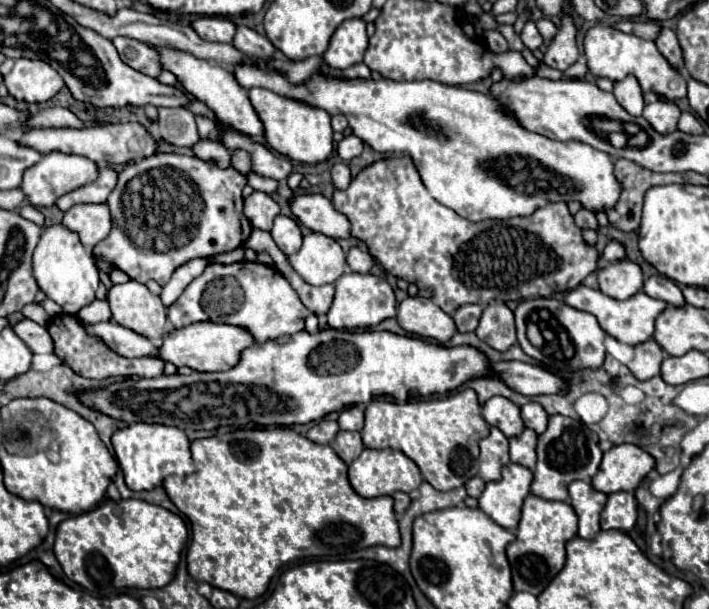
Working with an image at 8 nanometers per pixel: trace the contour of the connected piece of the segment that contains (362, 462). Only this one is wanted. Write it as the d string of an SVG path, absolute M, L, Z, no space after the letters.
M364 449L362 455L348 465L348 479L350 479L350 485L354 487L354 491L362 497L392 495L396 491L410 493L410 491L418 489L418 485L422 483L418 465L412 459L408 459L402 451L394 451L394 449L382 449L382 451Z

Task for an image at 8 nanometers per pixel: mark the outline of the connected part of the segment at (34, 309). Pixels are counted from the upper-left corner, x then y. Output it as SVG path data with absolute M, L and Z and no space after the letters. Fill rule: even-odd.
M30 303L28 305L25 305L21 310L21 312L25 318L28 318L42 326L46 326L45 311L37 303Z

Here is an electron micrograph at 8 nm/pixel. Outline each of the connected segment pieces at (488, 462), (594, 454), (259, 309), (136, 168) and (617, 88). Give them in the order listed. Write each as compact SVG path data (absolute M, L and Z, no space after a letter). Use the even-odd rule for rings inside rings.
M490 427L490 435L480 441L480 477L484 481L498 481L500 469L508 463L508 437Z
M552 415L548 419L548 429L538 437L536 455L538 455L538 461L534 467L532 493L548 501L566 501L568 483L576 479L590 481L598 471L600 459L602 459L602 451L598 447L598 435L590 431L582 421L576 421L564 415Z
M238 261L230 265L210 263L202 275L198 275L184 293L168 307L168 321L174 329L182 329L186 325L198 323L198 321L212 321L212 323L228 323L228 325L240 325L252 331L254 339L258 343L266 343L268 339L278 339L280 335L294 335L296 331L304 331L304 319L310 315L310 311L302 305L300 297L292 289L292 285L280 275L274 267L262 265L262 263L250 263L250 261Z
M156 153L152 157L128 163L118 173L118 183L106 201L112 213L112 231L106 239L94 245L92 255L106 261L112 269L122 269L132 281L148 283L154 279L158 285L166 285L174 269L182 263L196 257L212 257L244 245L252 231L252 225L242 213L242 189L246 183L246 177L236 169L222 169L216 161L202 161L194 155ZM178 207L180 211L186 211L182 219L176 219Z
M628 75L626 79L616 81L612 93L614 93L616 101L618 101L630 115L634 115L634 117L640 117L640 115L642 115L644 99L642 99L642 89L640 89L636 77Z

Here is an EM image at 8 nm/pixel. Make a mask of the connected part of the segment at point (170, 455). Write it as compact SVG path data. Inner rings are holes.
M128 423L112 435L112 447L120 469L124 471L126 485L132 491L154 489L162 485L168 475L190 475L194 473L194 463L190 457L190 441L186 433L178 427L158 425L158 423Z

